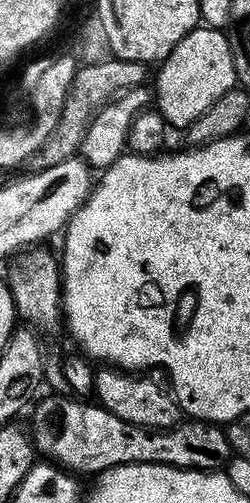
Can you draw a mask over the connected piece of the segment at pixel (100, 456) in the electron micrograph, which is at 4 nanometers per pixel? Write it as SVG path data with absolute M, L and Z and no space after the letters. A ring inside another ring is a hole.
M41 396L35 402L36 410L35 405L31 410L32 444L37 454L45 453L49 462L73 475L99 475L119 465L173 465L179 469L220 471L233 456L227 432L216 423L184 419L173 429L147 429L125 423L99 403L71 396L47 396Z

